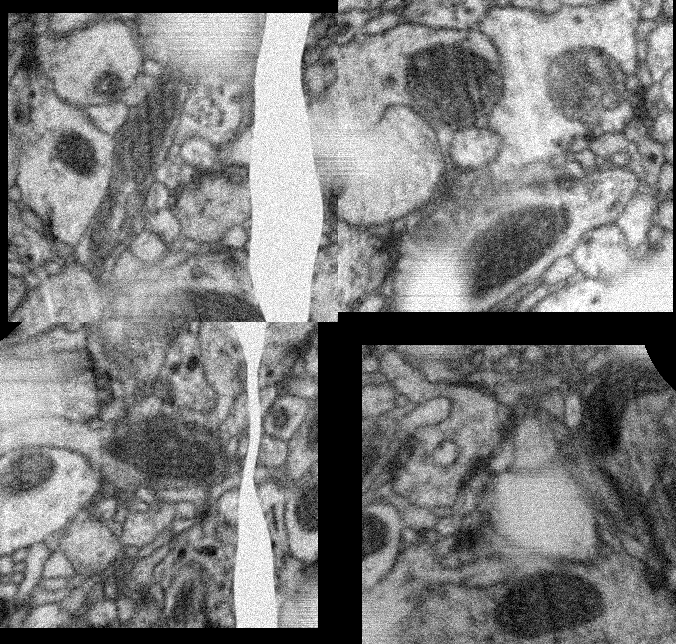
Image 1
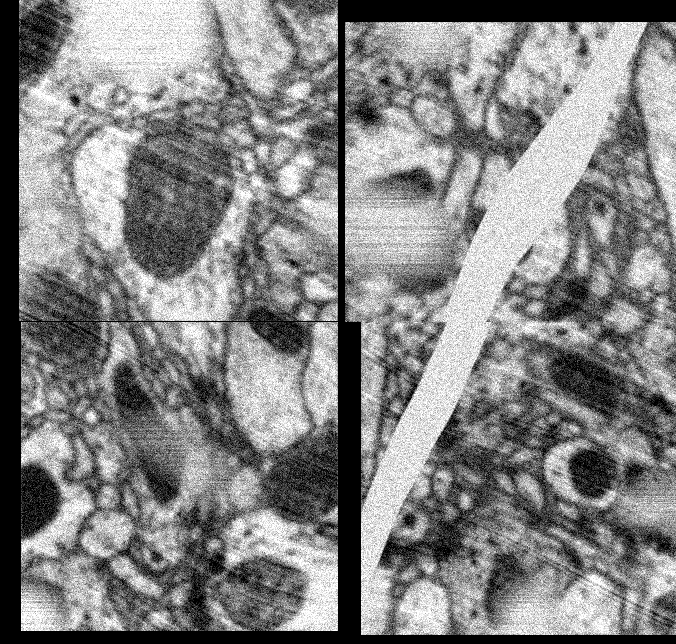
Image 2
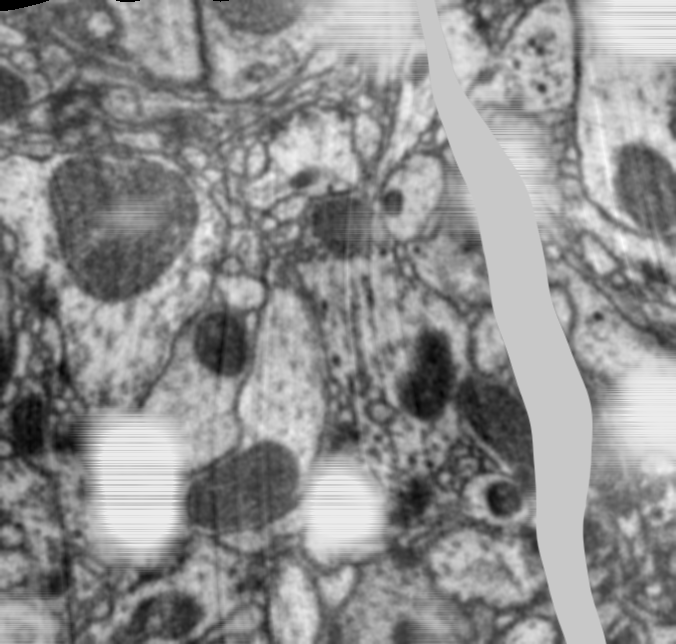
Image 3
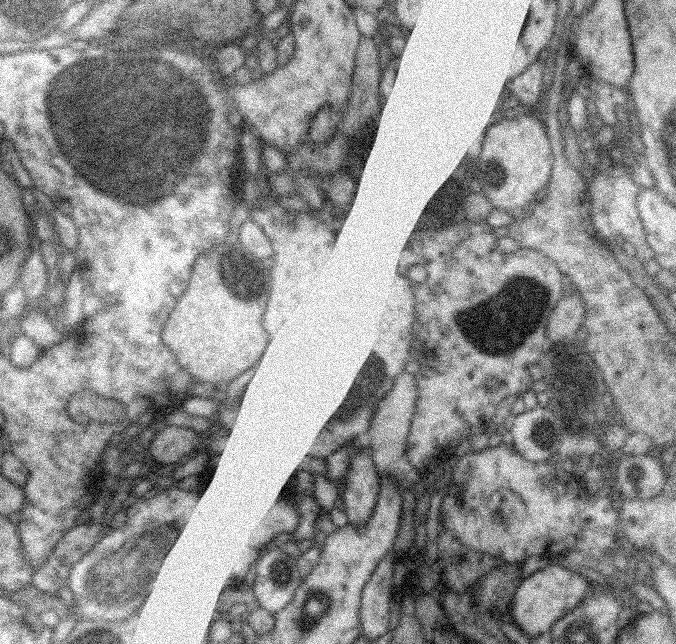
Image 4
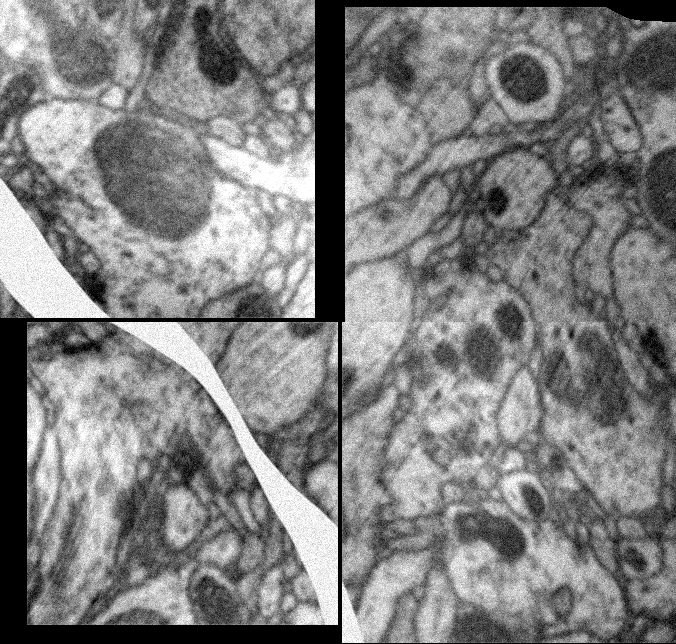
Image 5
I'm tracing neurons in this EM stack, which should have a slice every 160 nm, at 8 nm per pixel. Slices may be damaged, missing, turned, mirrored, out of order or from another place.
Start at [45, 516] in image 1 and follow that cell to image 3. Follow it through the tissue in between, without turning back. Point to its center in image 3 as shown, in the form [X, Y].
[635, 172]

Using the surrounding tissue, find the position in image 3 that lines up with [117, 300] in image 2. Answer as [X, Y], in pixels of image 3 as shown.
[41, 325]

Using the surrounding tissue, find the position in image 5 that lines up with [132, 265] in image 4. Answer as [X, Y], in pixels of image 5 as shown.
[152, 295]

